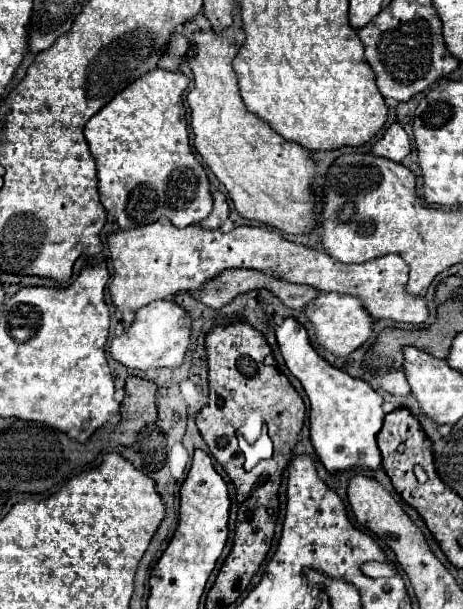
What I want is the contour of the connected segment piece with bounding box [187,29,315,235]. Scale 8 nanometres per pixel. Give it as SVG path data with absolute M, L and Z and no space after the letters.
M233 29L225 31L223 35L215 35L213 31L193 35L195 49L193 49L193 59L189 59L189 63L195 75L195 87L187 95L191 107L191 129L195 133L193 145L203 157L203 161L209 165L209 169L215 173L215 177L225 185L229 197L235 203L235 209L245 219L271 225L293 235L307 233L315 225L315 209L311 197L311 179L315 165L311 161L311 153L303 149L299 143L283 139L265 121L261 121L257 115L247 111L239 93L237 73L233 69L233 57L237 55L237 47L241 45L241 41L243 37Z

